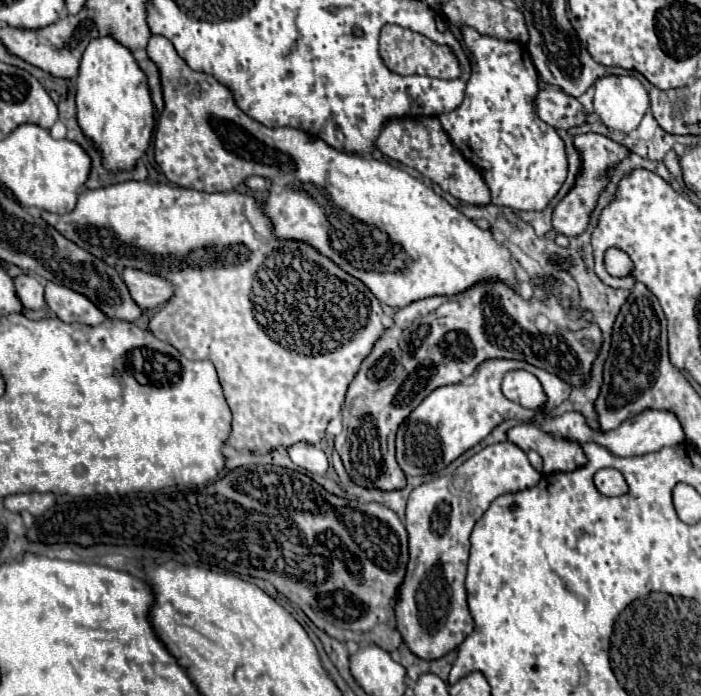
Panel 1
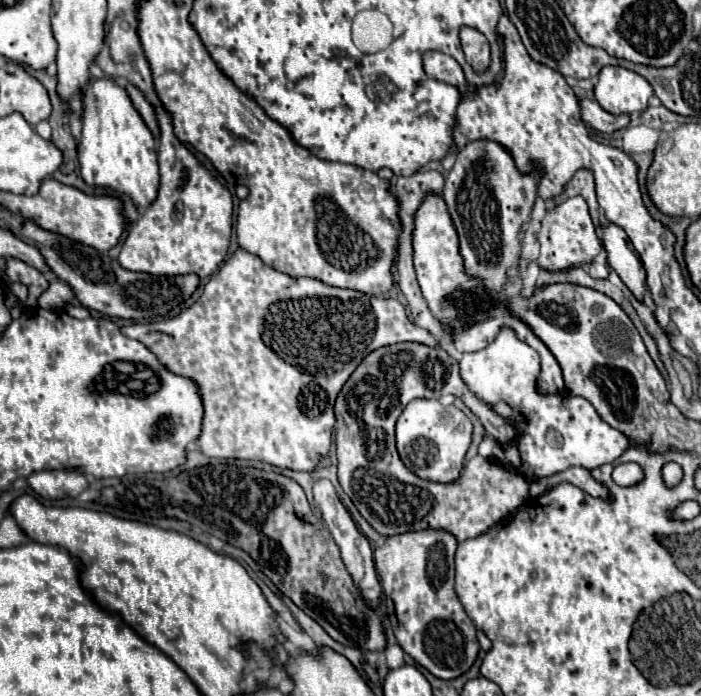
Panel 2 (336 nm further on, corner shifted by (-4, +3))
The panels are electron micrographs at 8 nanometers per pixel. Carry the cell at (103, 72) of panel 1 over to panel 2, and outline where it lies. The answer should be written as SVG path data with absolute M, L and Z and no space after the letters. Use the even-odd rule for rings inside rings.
M92 78L84 96L84 120L80 140L80 172L88 186L108 188L132 198L134 206L144 212L158 196L160 170L154 152L154 138L130 104L126 90L112 80Z

